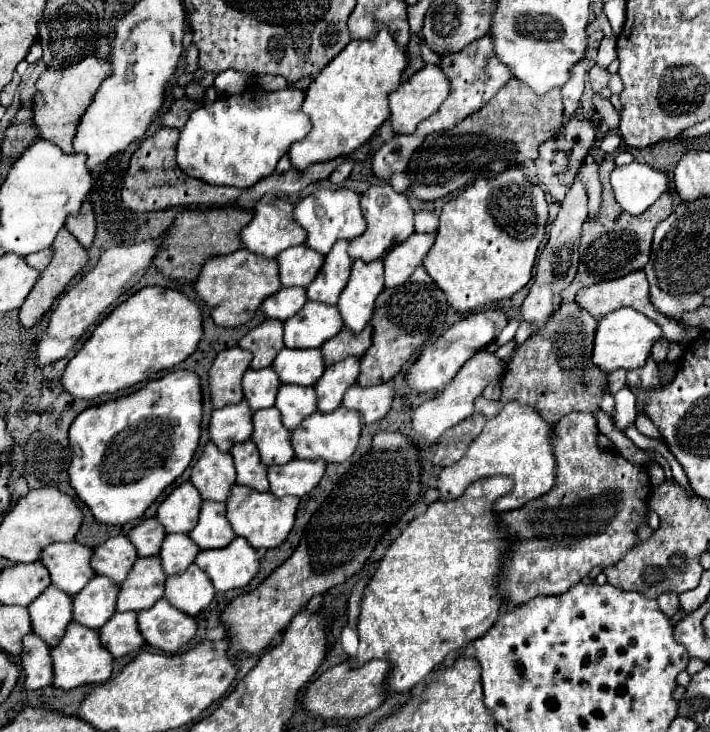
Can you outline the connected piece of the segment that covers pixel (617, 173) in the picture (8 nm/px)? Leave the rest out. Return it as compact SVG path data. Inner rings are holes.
M637 162L615 166L609 182L617 204L633 216L643 214L669 186L669 178L663 172Z

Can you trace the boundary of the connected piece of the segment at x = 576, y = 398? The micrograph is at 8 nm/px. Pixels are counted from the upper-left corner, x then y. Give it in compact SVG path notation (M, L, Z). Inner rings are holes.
M565 302L551 316L545 330L533 334L513 356L503 374L501 402L517 402L535 408L549 424L557 424L569 412L597 412L599 394L607 390L607 374L589 358L593 350L597 320L575 302Z

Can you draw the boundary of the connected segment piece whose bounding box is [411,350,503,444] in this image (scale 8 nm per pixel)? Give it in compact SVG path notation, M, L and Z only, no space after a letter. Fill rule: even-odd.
M481 350L479 354L475 354L469 362L465 362L465 366L463 366L463 368L457 372L457 376L443 388L443 392L441 392L439 396L435 396L435 398L423 402L423 404L413 412L413 416L411 416L413 434L415 434L415 436L421 436L421 440L423 440L425 444L435 444L437 438L439 438L445 430L457 426L461 420L465 420L467 416L473 414L473 402L475 402L475 398L481 396L483 388L485 388L489 382L501 378L501 374L503 374L503 370L501 370L501 360L495 358L495 354L489 354L489 352L485 352L485 350Z

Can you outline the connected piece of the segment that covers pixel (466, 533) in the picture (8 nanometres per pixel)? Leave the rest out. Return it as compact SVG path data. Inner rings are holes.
M499 476L475 480L473 484L467 486L465 494L461 494L459 498L447 500L447 502L437 500L437 502L429 504L429 508L425 510L425 514L415 516L415 518L407 524L407 528L401 532L401 536L387 548L387 552L385 552L385 556L381 558L381 562L379 562L379 566L377 566L373 578L369 580L369 584L367 584L365 590L363 590L361 604L359 604L359 618L357 618L359 650L357 650L357 656L349 656L349 658L345 660L349 666L357 668L357 666L363 666L363 664L367 664L367 662L371 662L371 660L385 660L385 662L389 662L389 672L387 672L387 676L385 676L383 690L389 692L389 694L401 694L401 692L411 690L411 688L413 688L415 684L419 684L425 676L429 676L429 674L433 672L433 668L439 666L439 664L445 660L445 656L447 656L449 652L461 650L463 646L467 646L469 642L477 640L479 636L483 636L483 634L493 626L493 622L497 620L497 614L499 614L499 606L503 604L501 596L495 594L493 586L495 586L495 582L497 582L497 572L499 572L499 568L501 568L501 558L503 558L501 554L505 552L505 548L509 546L509 542L507 542L507 538L499 532L497 520L495 520L497 514L491 510L491 506L493 506L493 502L495 502L499 496L503 496L507 490L511 490L511 486L513 486L513 482L511 482L509 478L499 478Z

